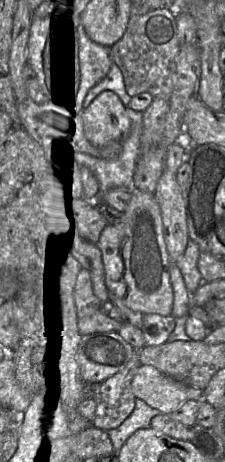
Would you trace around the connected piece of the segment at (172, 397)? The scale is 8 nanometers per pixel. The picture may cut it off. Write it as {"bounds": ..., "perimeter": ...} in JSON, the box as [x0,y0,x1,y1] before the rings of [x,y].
{"bounds":[131,365,204,414],"perimeter":[[[151,365],[138,367],[131,388],[136,398],[163,414],[170,414],[185,401],[204,400],[203,391],[179,383]]]}

